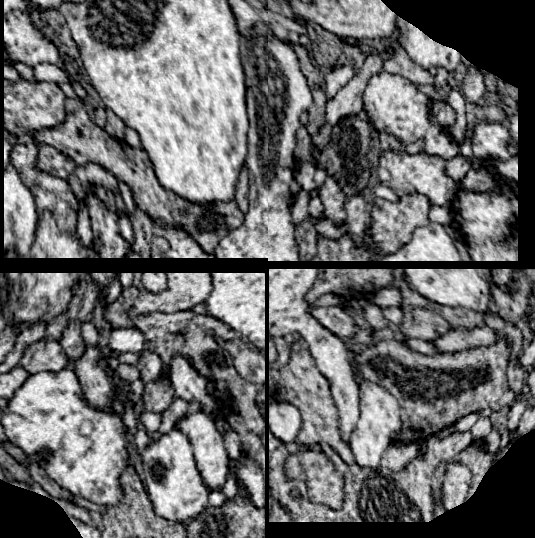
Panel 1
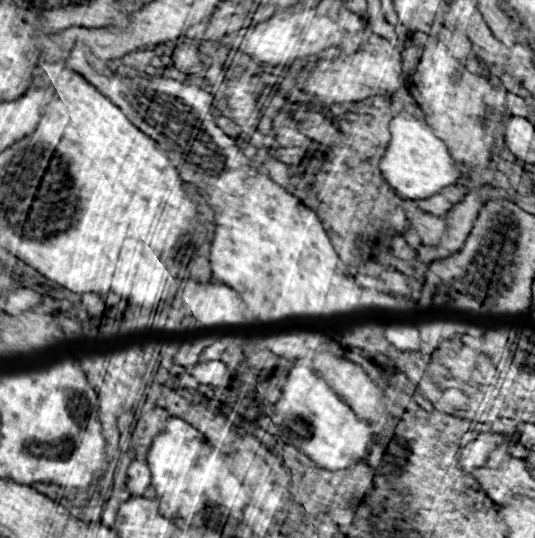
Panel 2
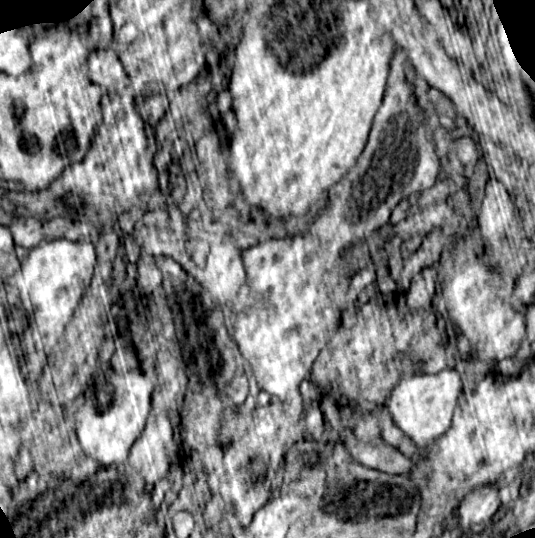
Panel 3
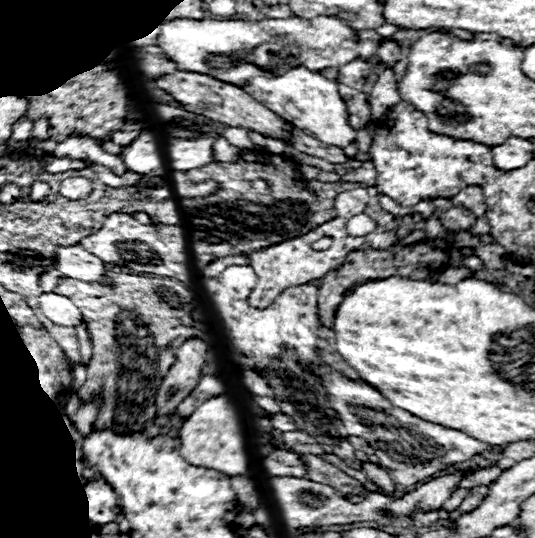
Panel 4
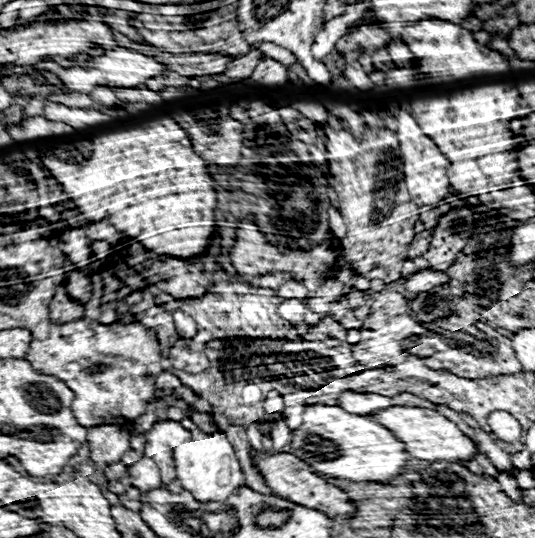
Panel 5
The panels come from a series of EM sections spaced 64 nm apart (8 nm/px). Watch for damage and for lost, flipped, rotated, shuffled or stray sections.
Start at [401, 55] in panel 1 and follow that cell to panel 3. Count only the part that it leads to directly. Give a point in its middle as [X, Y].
[504, 165]

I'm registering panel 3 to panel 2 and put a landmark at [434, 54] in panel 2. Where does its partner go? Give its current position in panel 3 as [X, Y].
[530, 393]

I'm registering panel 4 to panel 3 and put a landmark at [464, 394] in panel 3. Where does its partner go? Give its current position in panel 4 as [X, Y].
[217, 478]

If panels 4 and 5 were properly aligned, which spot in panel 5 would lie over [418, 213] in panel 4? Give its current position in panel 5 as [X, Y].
[121, 314]

